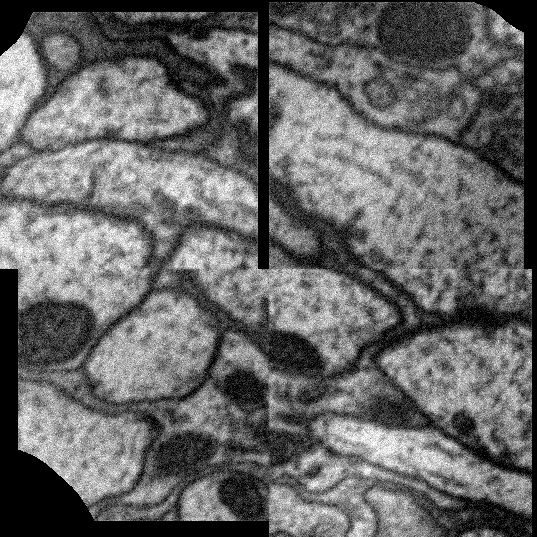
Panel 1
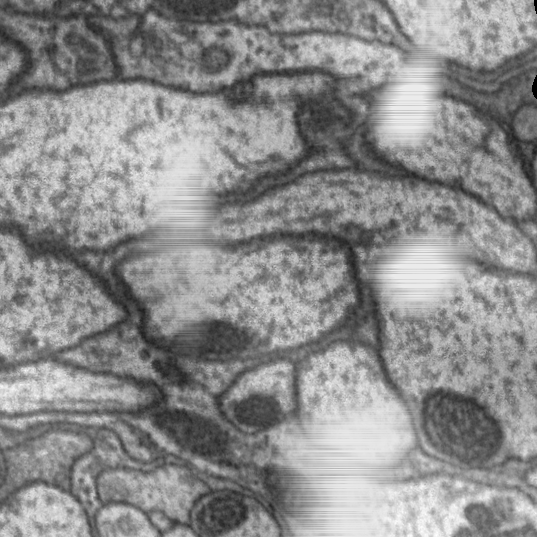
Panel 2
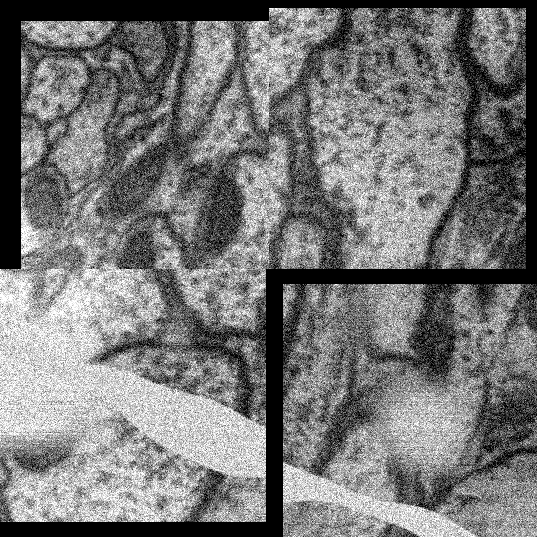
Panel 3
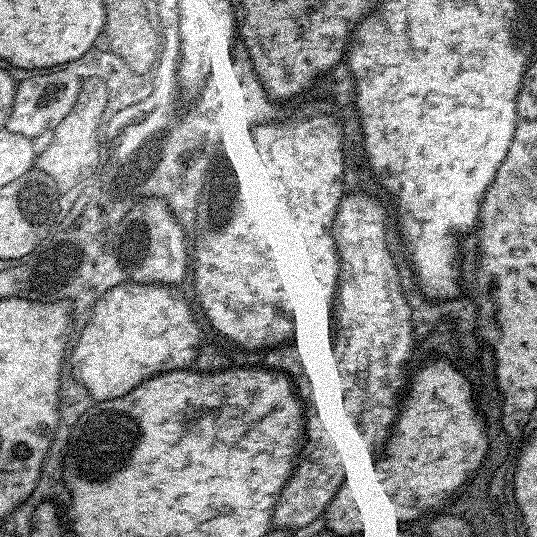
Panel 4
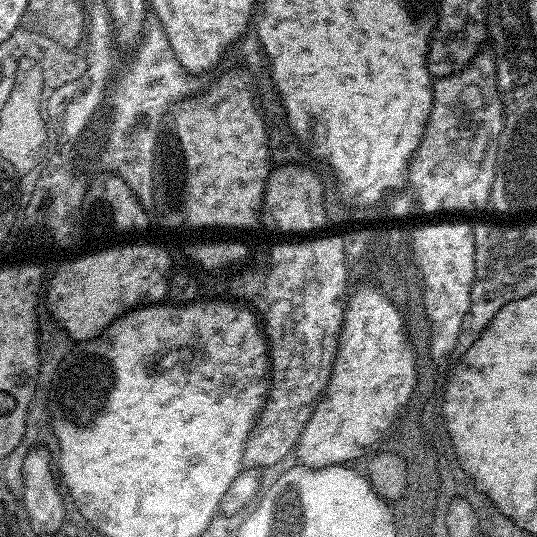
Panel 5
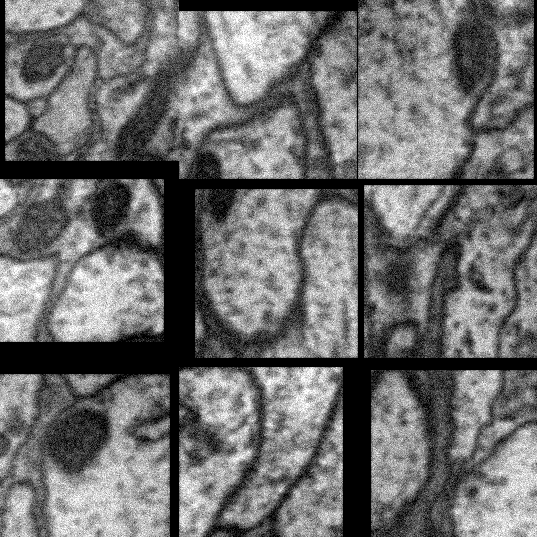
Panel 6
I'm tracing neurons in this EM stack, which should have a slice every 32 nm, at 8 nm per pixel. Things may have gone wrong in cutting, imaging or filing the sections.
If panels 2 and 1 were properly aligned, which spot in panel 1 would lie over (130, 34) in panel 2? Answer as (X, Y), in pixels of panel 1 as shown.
(466, 99)

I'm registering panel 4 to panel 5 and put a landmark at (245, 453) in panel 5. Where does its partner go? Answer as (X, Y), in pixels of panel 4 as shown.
(277, 509)

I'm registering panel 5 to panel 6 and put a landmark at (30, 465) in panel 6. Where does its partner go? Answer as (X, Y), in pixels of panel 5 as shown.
(42, 419)

